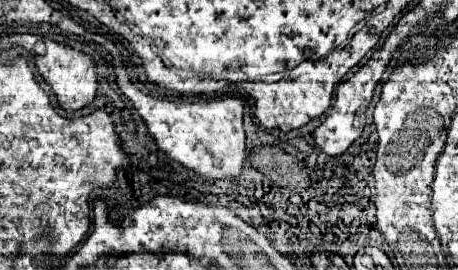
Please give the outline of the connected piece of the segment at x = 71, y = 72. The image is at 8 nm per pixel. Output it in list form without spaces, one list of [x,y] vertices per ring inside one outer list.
[[[46,39],[44,43],[46,43],[46,55],[38,57],[38,69],[40,69],[40,75],[44,77],[44,81],[52,87],[52,91],[58,99],[58,105],[68,113],[76,113],[78,109],[90,105],[94,101],[96,89],[98,89],[94,61],[88,55],[78,53],[66,45],[54,43],[50,39]]]

